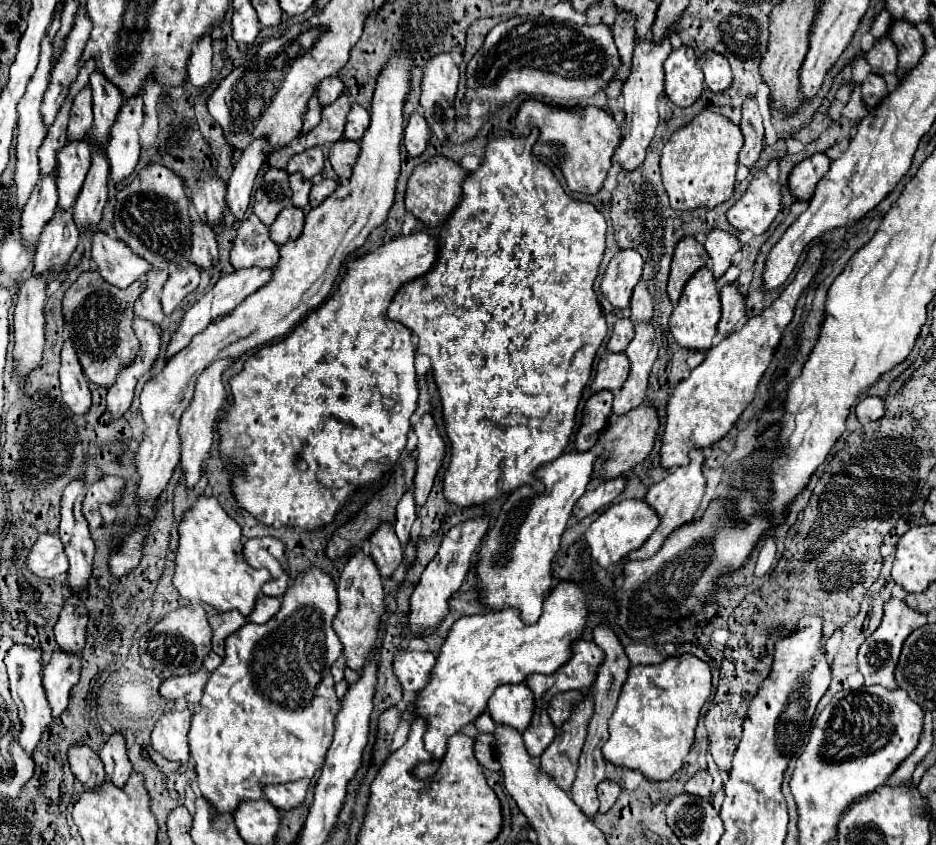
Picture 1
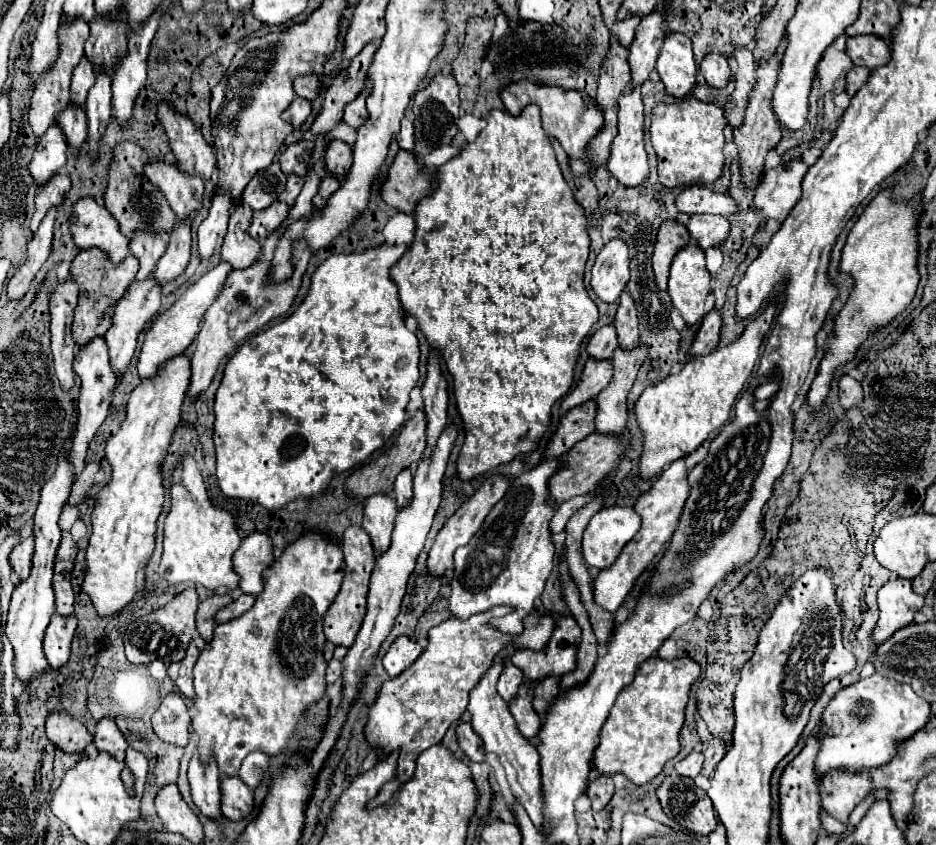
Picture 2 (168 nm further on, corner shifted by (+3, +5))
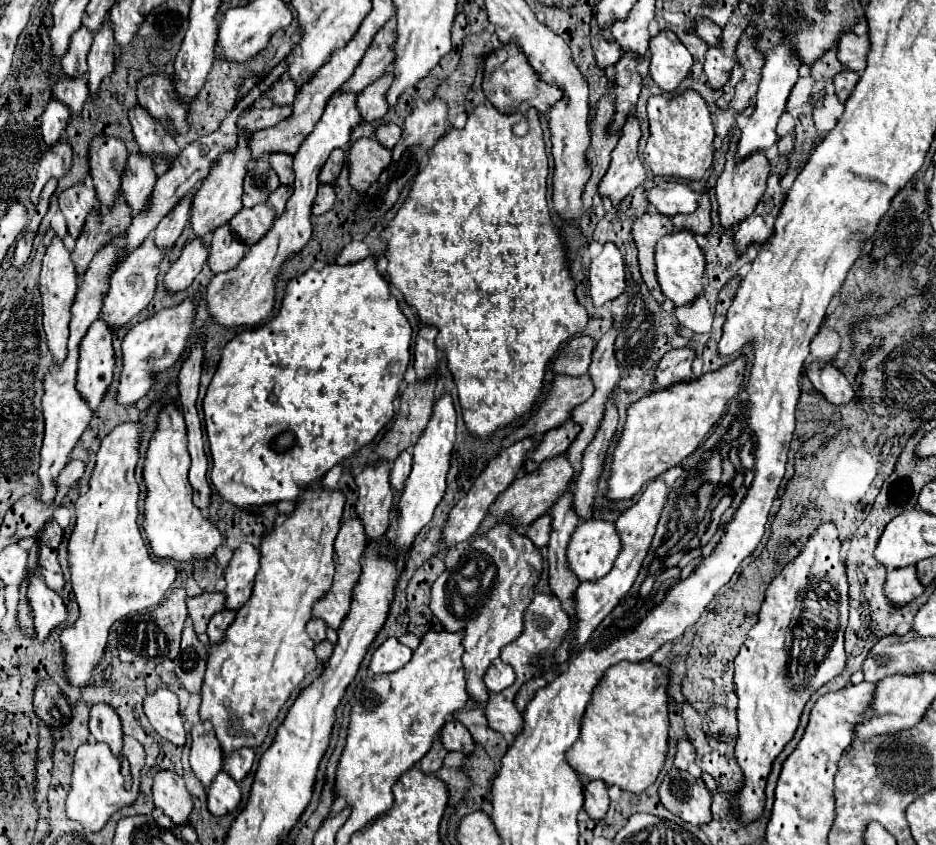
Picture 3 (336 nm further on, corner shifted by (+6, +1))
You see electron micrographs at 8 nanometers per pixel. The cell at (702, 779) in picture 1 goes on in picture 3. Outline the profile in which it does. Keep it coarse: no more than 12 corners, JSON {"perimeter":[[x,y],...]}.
{"perimeter":[[687,738],[677,742],[675,768],[687,770],[695,748]]}

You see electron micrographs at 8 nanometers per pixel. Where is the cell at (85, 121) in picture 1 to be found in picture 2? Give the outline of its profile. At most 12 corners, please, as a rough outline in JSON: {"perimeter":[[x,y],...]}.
{"perimeter":[[86,58],[72,76],[72,104],[82,106],[96,82]]}

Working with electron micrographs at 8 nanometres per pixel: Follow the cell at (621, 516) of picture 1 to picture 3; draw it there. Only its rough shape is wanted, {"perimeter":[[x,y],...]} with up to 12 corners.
{"perimeter":[[585,520],[567,546],[579,582],[603,578],[621,550],[613,522]]}

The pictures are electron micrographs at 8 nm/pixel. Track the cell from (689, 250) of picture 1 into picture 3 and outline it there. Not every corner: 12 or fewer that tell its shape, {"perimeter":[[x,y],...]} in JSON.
{"perimeter":[[645,212],[633,222],[641,278],[659,304],[655,276],[657,238],[673,232],[671,218]]}

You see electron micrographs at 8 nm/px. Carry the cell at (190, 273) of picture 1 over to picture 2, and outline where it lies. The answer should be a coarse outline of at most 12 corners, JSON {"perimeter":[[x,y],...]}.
{"perimeter":[[178,222],[154,274],[166,284],[184,274],[192,236],[190,222]]}

